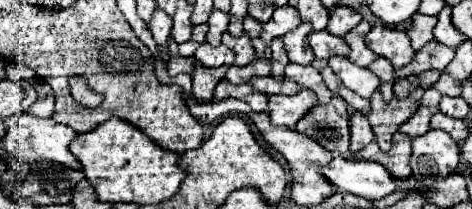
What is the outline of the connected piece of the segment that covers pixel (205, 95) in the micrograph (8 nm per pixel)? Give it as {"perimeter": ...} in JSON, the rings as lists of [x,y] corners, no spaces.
{"perimeter":[[[200,63],[194,65],[192,71],[192,93],[198,101],[210,101],[214,95],[216,83],[226,75],[226,67],[204,67]]]}

